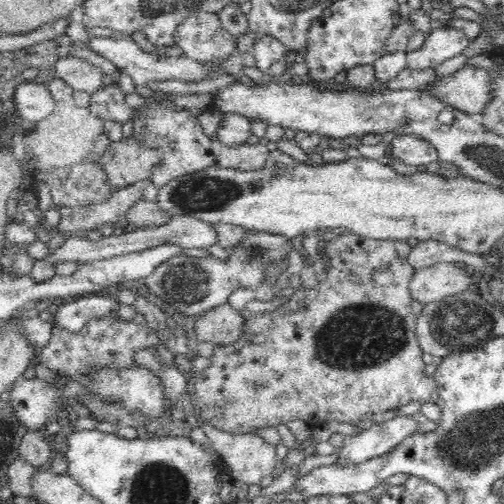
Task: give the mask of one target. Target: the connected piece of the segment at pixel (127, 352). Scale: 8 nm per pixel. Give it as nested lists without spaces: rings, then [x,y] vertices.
[[[92,318],[82,330],[77,333],[70,332],[60,326],[52,330],[52,338],[48,347],[37,356],[37,364],[45,366],[58,375],[77,375],[90,369],[99,369],[102,365],[114,367],[129,367],[135,365],[134,354],[138,350],[150,348],[159,342],[158,335],[146,324],[124,321],[124,318]]]

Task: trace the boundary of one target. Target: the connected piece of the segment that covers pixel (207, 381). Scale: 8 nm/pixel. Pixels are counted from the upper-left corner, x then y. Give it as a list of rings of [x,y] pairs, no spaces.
[[[343,232],[338,238],[331,240],[325,246],[327,255],[331,259],[329,273],[319,280],[313,288],[303,290],[300,286],[297,291],[290,296],[289,300],[274,312],[256,313],[253,317],[246,318],[246,326],[242,332],[242,338],[233,346],[215,346],[212,362],[210,366],[196,373],[191,381],[191,392],[196,398],[198,413],[203,422],[207,422],[221,430],[232,434],[245,434],[255,428],[275,426],[276,423],[299,423],[302,426],[316,428],[337,420],[347,423],[361,420],[368,414],[377,412],[388,412],[396,410],[402,406],[408,406],[410,402],[418,404],[436,404],[439,394],[435,376],[426,374],[426,364],[422,360],[423,349],[418,342],[416,335],[417,316],[410,307],[412,293],[410,293],[410,282],[415,273],[415,268],[408,262],[408,254],[412,246],[406,240],[386,239],[380,240],[374,237],[363,237],[352,232]]]

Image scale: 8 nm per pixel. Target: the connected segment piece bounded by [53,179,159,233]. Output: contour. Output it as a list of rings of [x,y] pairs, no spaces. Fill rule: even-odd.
[[[151,179],[138,181],[115,193],[100,202],[100,204],[88,204],[69,208],[53,206],[60,213],[58,231],[84,233],[87,230],[98,230],[108,223],[116,224],[125,219],[127,213],[140,201],[155,202],[158,199],[159,188],[154,186]]]

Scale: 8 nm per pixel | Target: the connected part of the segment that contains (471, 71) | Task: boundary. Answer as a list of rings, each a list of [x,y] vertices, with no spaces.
[[[466,65],[450,76],[440,76],[440,78],[432,80],[426,84],[426,88],[422,88],[422,91],[428,91],[432,99],[448,105],[455,111],[479,117],[482,110],[486,108],[486,104],[490,102],[490,88],[488,86],[490,86],[490,77],[486,75],[486,69]]]

